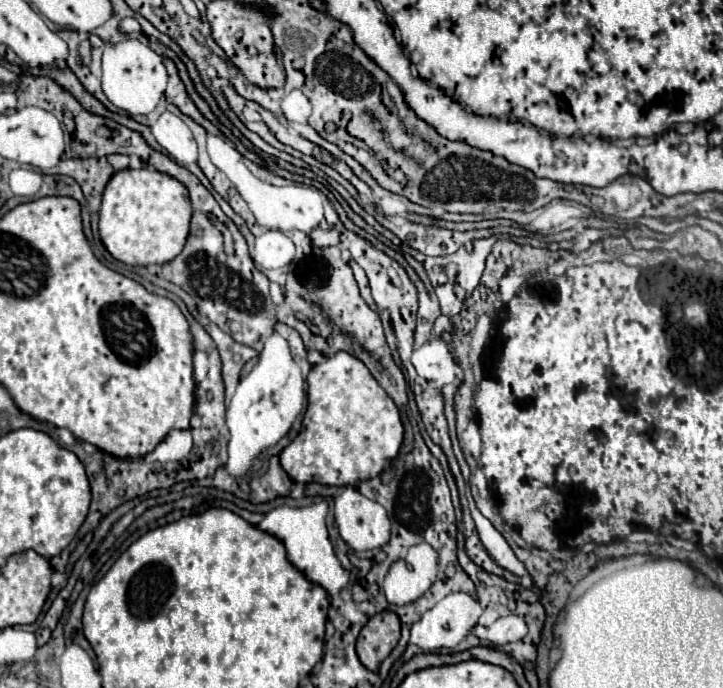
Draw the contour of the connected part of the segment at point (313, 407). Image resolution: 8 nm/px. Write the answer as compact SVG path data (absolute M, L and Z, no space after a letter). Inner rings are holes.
M339 352L333 358L315 364L307 376L307 396L309 408L303 418L305 428L279 454L281 466L291 480L301 484L317 482L327 486L357 486L361 480L375 478L391 466L403 442L403 424L395 402L377 384L377 380L371 376L371 372L363 362L359 362L355 356L347 352Z

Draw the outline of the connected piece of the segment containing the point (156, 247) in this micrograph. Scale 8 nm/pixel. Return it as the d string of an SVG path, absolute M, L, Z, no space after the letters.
M153 168L121 170L107 182L99 210L99 236L111 256L129 266L167 264L177 258L189 236L191 200L187 188Z

